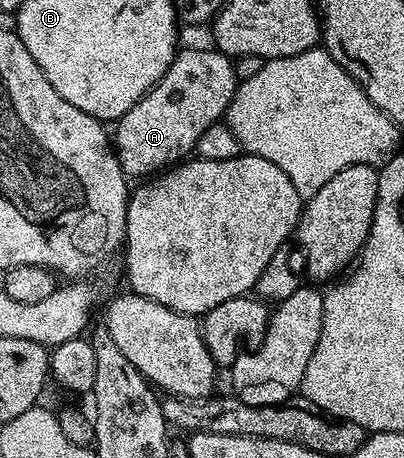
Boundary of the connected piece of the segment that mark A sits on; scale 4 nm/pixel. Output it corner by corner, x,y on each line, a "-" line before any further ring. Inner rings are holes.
211,46
176,51
175,60
165,75
114,125
113,147
123,168
123,175
128,178
147,178
152,173
164,171
168,166
186,161
194,153
197,138
201,138
201,134
209,130
209,126
220,123
226,117
227,107
235,97
236,87
232,57
226,56
224,52

